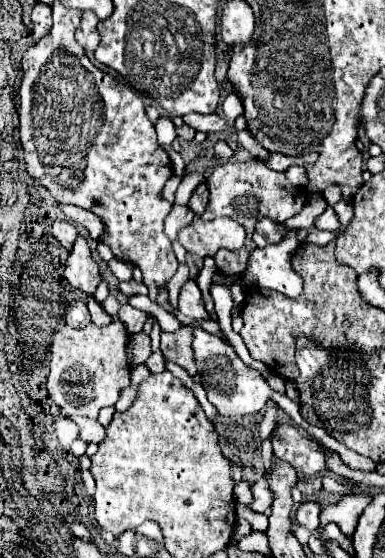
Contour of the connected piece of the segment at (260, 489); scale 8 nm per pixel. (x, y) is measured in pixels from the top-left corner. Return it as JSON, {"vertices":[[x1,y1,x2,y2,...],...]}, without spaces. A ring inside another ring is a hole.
{"vertices":[[265,477,257,479,251,485,251,493,253,493,253,501,247,507,255,513,269,513,269,509,273,505,273,495,271,495,271,487,267,485]]}

